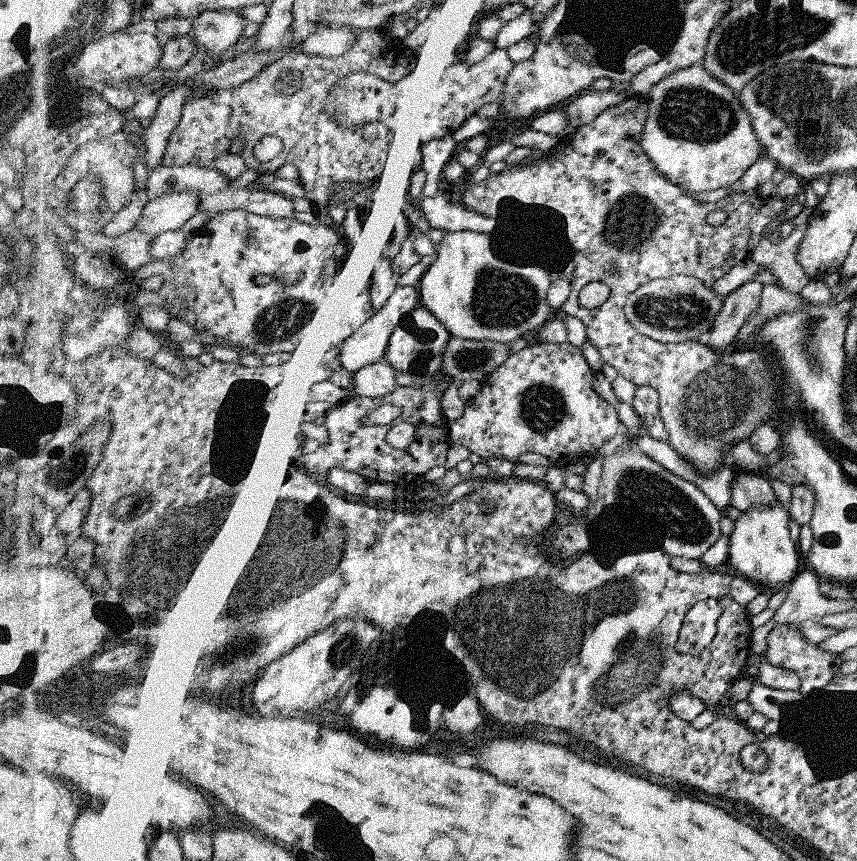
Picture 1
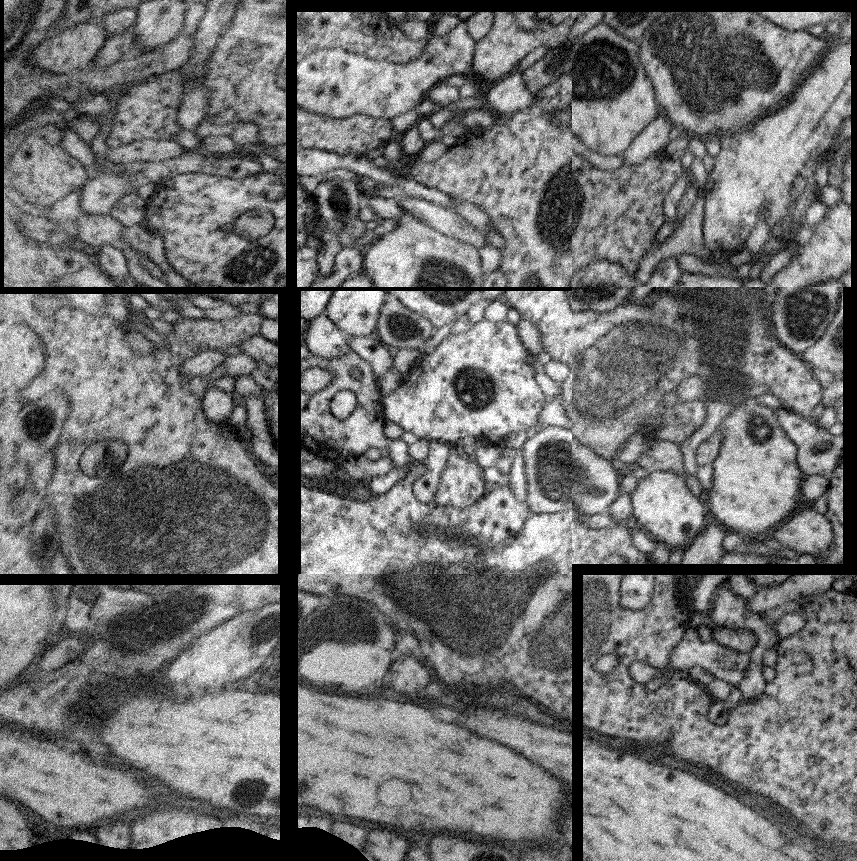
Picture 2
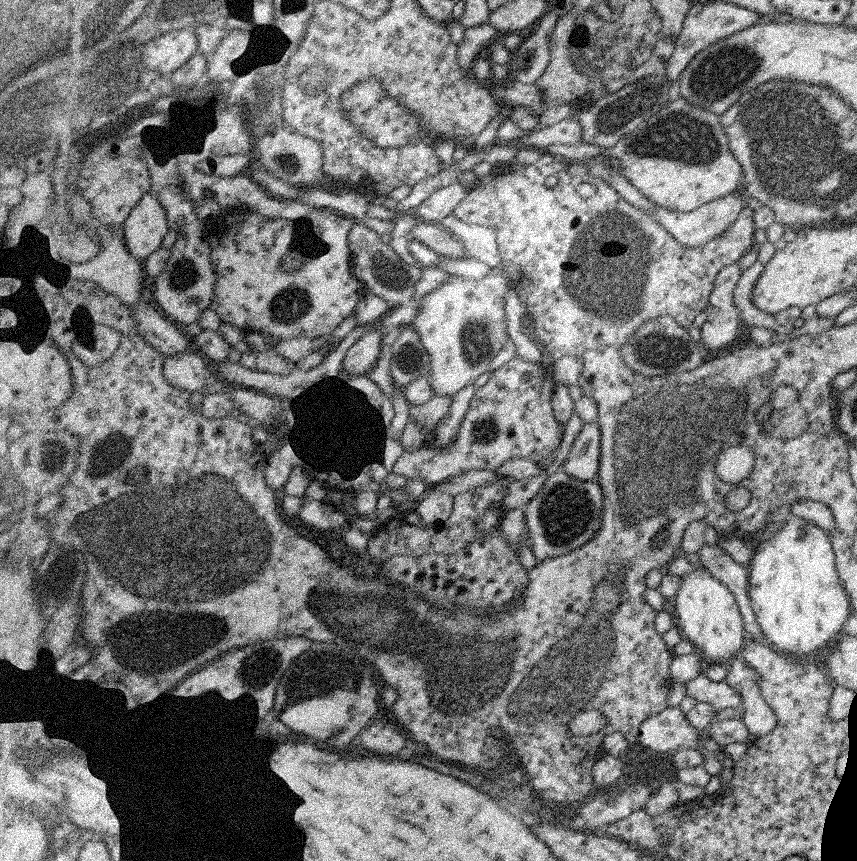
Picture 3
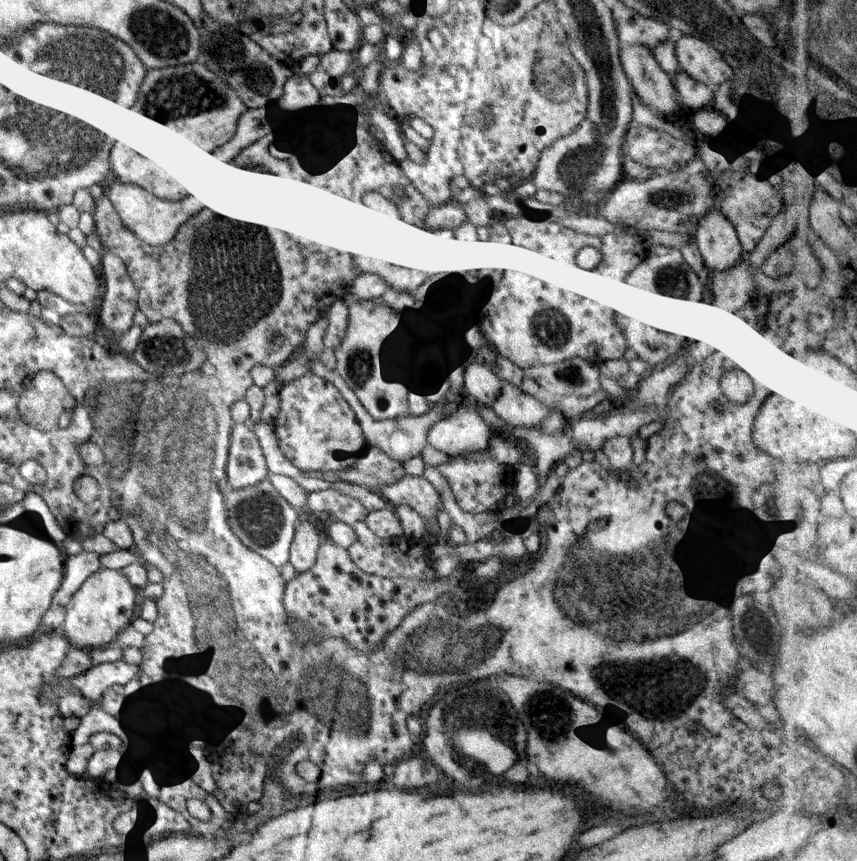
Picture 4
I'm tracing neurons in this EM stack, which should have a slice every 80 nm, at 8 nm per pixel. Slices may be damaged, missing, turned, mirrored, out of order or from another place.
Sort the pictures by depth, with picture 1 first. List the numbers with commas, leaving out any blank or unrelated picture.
1, 2, 3, 4

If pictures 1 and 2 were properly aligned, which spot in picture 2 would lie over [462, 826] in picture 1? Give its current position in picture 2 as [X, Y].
[417, 765]

